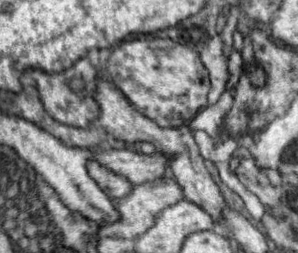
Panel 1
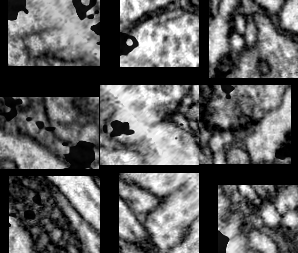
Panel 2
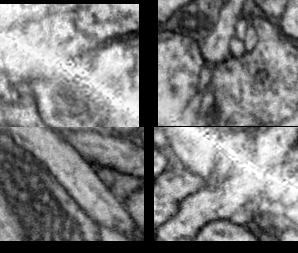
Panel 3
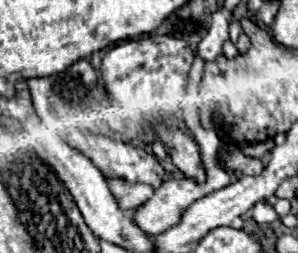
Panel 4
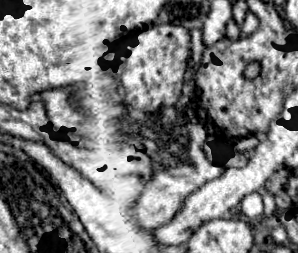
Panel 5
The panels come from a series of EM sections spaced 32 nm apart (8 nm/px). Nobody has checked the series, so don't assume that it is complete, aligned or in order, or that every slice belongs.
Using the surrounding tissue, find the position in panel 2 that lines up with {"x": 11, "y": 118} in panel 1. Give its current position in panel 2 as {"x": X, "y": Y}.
{"x": 14, "y": 133}

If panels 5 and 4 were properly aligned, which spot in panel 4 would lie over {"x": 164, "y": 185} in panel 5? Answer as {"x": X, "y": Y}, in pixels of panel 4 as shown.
{"x": 172, "y": 194}

